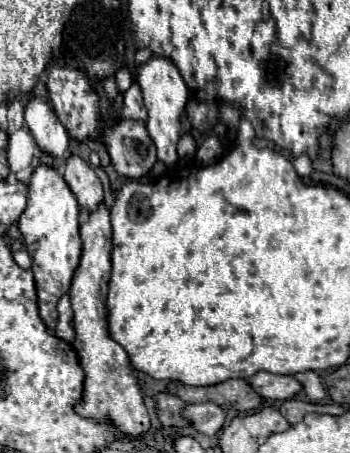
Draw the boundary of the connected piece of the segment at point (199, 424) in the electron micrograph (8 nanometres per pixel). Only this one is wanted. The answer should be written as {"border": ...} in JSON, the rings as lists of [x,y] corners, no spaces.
{"border":[[[204,402],[204,404],[188,404],[184,410],[184,416],[192,422],[192,426],[208,436],[214,436],[226,422],[226,412],[214,404],[214,402]]]}

